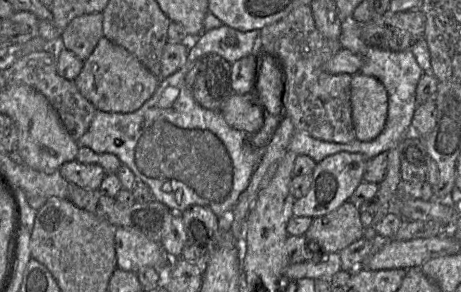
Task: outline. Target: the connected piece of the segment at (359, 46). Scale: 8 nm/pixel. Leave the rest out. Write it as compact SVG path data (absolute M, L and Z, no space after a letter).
M353 17L344 19L341 24L339 41L342 48L348 49L363 59L360 73L375 77L386 88L388 94L387 120L383 131L375 139L367 142L355 139L350 143L340 144L340 146L346 152L361 153L371 159L382 152L388 152L397 147L411 135L411 122L417 108L416 88L424 71L418 65L411 50L394 52L365 44L361 38L361 24L364 23L356 22Z

